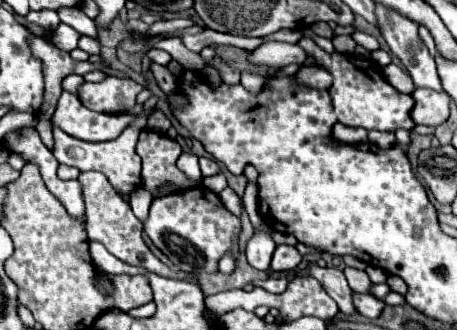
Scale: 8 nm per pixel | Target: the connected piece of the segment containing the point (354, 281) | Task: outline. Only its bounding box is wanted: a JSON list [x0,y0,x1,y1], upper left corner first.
[344,268,372,294]

